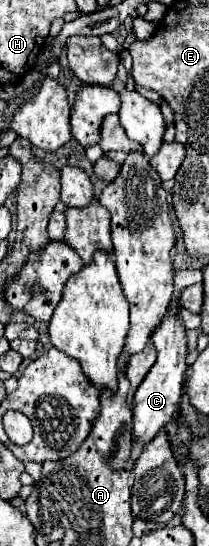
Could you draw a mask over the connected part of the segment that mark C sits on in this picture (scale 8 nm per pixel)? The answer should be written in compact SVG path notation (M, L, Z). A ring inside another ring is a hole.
M166 312L164 320L160 322L160 326L156 328L156 332L152 334L152 342L156 346L158 352L158 360L154 362L154 366L150 368L148 376L142 380L142 384L138 386L134 400L132 400L132 440L138 444L148 444L158 430L162 430L164 426L168 426L178 412L180 406L180 396L182 396L182 384L184 384L184 372L188 368L186 364L186 334L184 334L184 326L180 322L180 318L176 318L176 312Z

